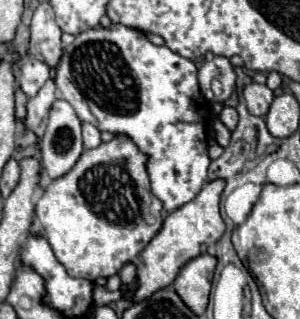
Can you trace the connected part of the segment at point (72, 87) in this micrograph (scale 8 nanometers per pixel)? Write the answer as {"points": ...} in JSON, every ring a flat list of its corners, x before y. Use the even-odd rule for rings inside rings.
{"points":[[98,26,78,34,74,42,64,48,54,80,60,98,72,104,82,122,94,124,100,132,106,130,112,134,124,134,140,148,140,152,146,154,146,170,150,176,152,194,162,202,164,212,172,212,188,204,200,192,212,162,208,156,210,106,200,94,196,66,192,60,172,52,168,46,154,46,146,36,128,26]]}

